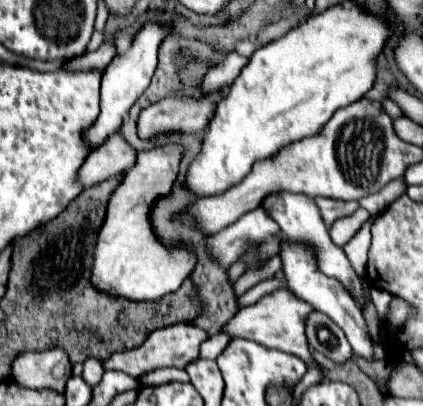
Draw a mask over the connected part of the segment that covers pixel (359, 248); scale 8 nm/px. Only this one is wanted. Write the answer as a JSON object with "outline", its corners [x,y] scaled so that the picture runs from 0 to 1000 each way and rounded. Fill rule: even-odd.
{"outline":[[[875,532],[856,562],[842,571],[842,581],[813,606],[813,621],[837,660],[837,670],[846,680],[861,680],[861,660],[865,660],[865,621],[870,621],[870,606],[875,606],[875,552],[884,547],[889,532]]]}

